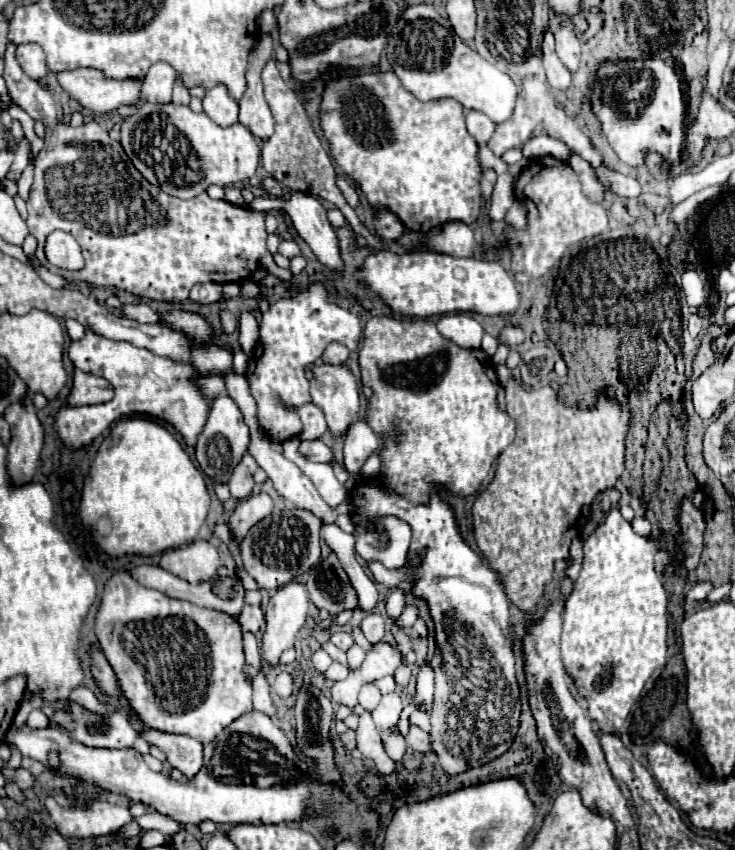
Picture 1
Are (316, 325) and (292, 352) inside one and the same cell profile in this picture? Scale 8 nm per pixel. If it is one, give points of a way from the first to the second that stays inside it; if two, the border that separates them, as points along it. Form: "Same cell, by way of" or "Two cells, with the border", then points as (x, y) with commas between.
Same cell, by way of (297, 333)

